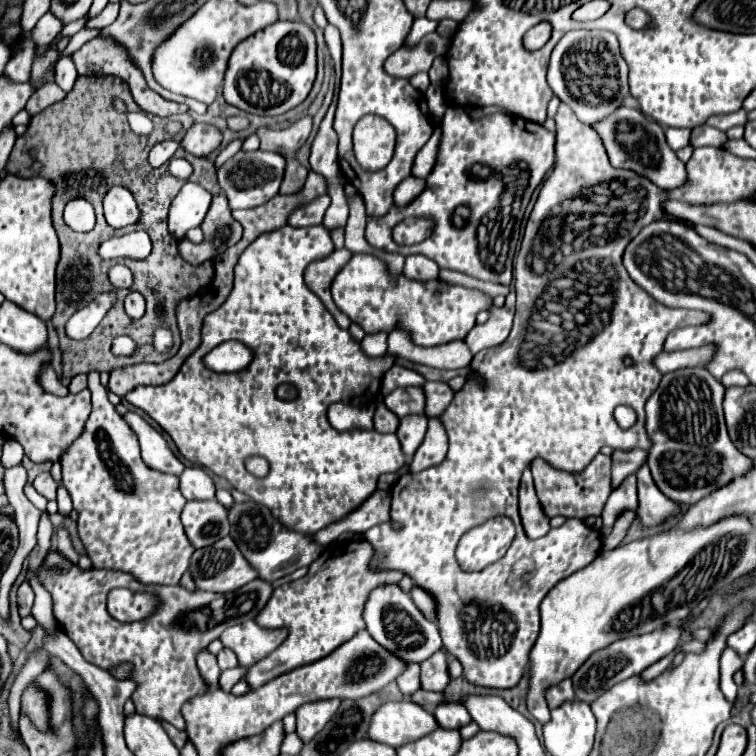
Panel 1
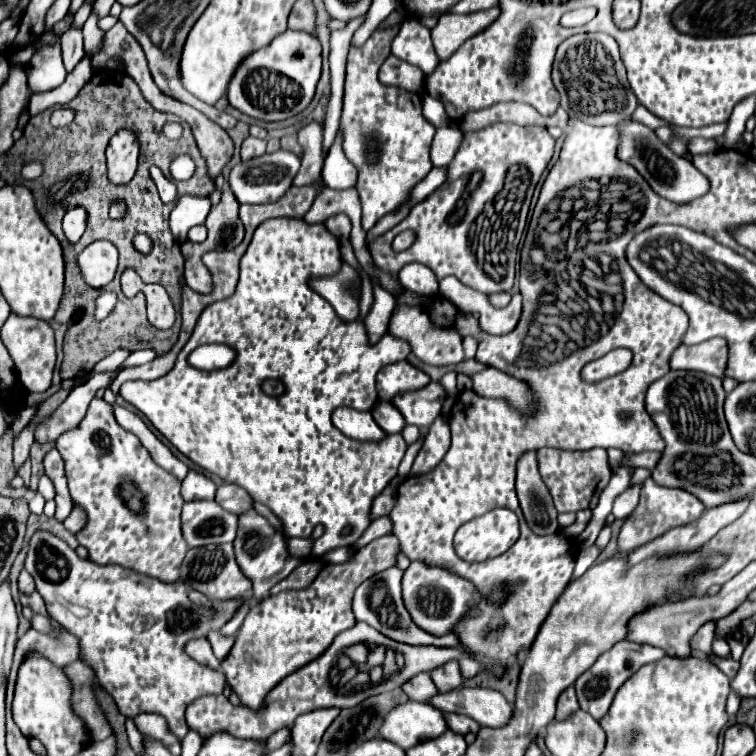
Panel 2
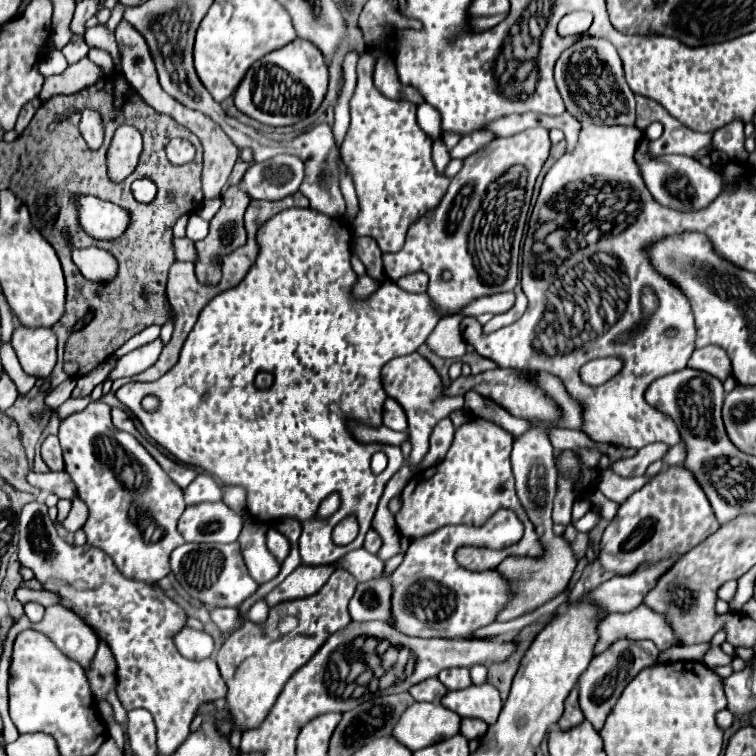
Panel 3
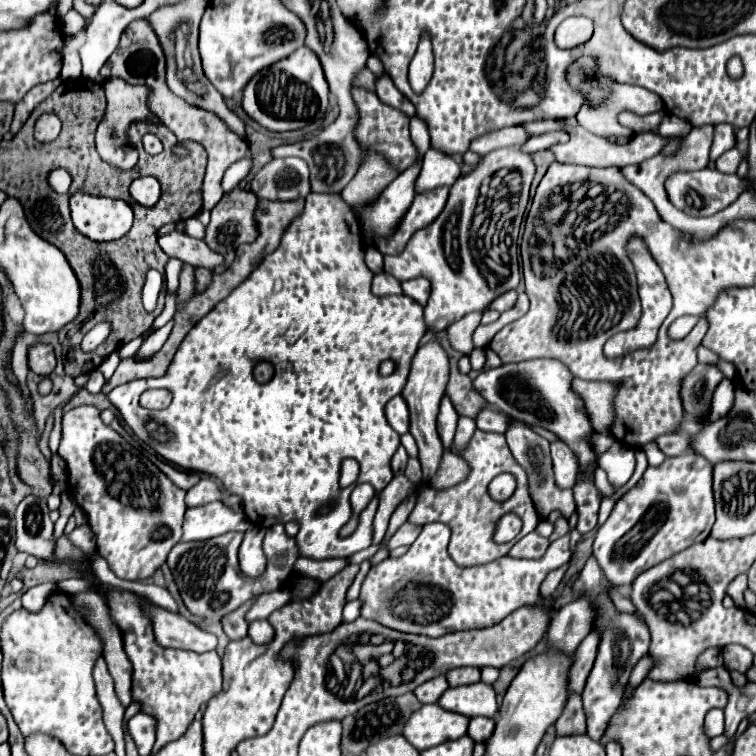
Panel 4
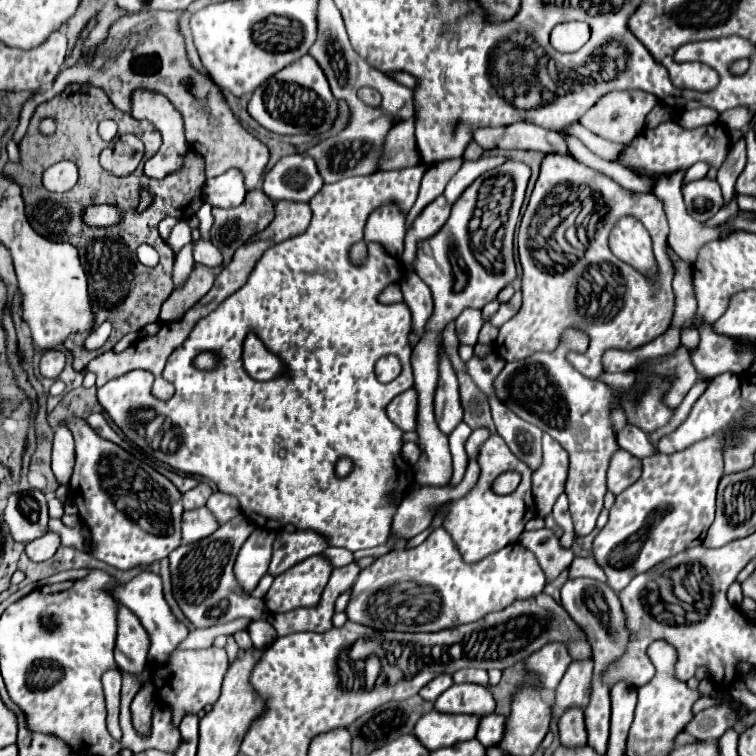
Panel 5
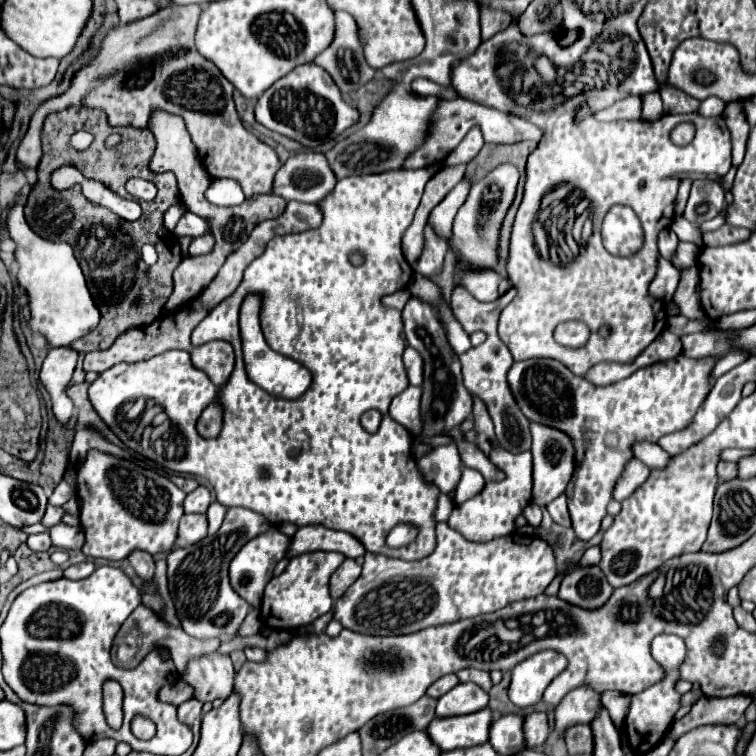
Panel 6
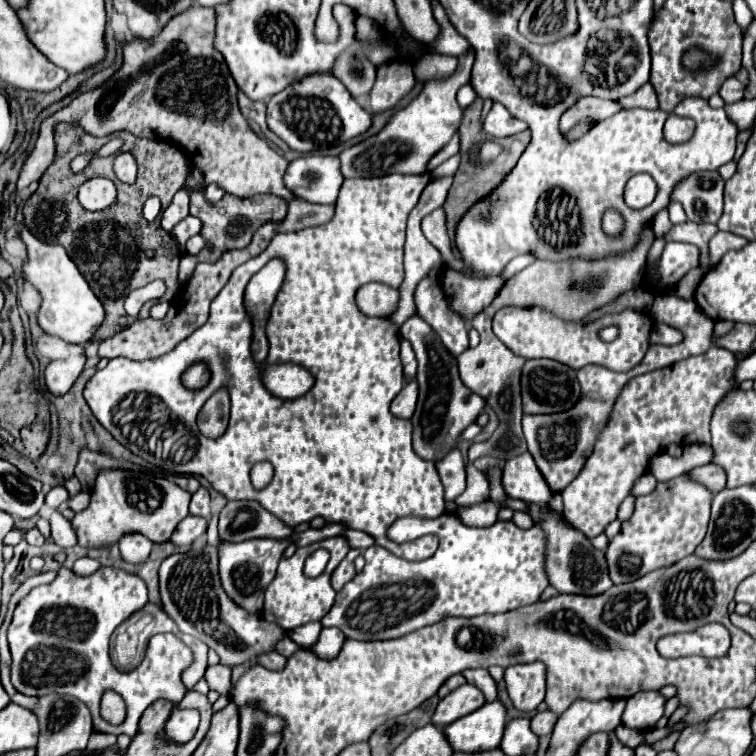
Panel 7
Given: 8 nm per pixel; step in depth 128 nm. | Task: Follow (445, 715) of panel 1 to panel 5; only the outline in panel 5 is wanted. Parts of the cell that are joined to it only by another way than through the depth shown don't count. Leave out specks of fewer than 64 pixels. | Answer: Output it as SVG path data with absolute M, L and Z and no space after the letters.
M488 714L480 720L480 728L478 728L478 734L476 738L486 746L498 746L500 738L504 736L504 722L506 722L506 716L500 716L500 714Z

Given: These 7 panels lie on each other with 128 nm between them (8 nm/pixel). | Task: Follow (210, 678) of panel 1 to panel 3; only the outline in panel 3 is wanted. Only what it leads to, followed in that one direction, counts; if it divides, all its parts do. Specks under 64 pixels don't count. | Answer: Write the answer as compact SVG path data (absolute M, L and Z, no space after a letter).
M182 628L172 640L184 658L204 660L214 654L212 636L206 632L200 632L194 628Z

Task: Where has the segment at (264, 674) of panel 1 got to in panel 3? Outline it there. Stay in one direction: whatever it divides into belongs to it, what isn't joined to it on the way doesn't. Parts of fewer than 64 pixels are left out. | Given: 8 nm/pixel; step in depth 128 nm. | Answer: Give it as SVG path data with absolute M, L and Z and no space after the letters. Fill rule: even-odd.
M370 528L370 530L368 530L368 534L366 534L366 542L364 542L364 548L366 548L368 552L376 554L380 546L382 546L382 538L380 538L380 534L378 534L374 528ZM336 568L330 580L316 594L300 600L282 602L270 608L268 620L262 626L246 620L226 638L220 652L216 654L216 662L220 664L220 674L228 686L226 704L230 720L226 720L224 712L212 716L212 722L224 738L230 738L234 728L246 732L258 728L264 722L264 716L268 716L272 704L276 704L276 698L280 696L290 676L312 658L312 654L324 644L324 640L332 632L344 628L350 622L350 614L346 614L346 608L356 586L356 578L350 572ZM286 616L298 618L298 626L290 632L280 632L280 620Z

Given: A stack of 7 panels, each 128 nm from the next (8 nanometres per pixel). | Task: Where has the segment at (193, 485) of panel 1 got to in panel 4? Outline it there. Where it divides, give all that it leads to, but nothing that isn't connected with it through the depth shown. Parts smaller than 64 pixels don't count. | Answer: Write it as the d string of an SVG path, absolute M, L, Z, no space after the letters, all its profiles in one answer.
M202 478L194 488L190 488L186 492L186 506L188 508L202 506L202 504L208 504L208 502L214 502L220 498L222 498L222 490L218 488L218 484L210 478Z

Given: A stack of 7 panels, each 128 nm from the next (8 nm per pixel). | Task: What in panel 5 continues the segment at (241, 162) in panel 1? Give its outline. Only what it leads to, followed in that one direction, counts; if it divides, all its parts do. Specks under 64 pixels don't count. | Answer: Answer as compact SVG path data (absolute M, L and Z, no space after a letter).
M292 154L282 158L272 170L266 172L264 192L272 200L310 202L320 192L324 180L316 162L308 154Z

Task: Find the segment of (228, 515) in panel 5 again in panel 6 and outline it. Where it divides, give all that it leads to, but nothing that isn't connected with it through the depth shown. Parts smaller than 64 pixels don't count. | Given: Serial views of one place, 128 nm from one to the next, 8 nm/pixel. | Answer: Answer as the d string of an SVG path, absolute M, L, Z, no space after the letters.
M212 502L210 508L207 510L208 519L208 535L216 534L222 520L224 520L224 514L226 514L226 506L222 506L220 502Z

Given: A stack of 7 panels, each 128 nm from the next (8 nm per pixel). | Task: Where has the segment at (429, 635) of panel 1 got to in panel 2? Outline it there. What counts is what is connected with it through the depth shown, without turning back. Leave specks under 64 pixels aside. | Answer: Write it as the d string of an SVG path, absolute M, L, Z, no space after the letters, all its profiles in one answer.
M392 566L368 580L364 580L356 594L354 594L354 602L352 602L352 610L356 620L370 624L372 628L376 628L378 632L386 634L392 640L400 640L406 644L434 644L434 646L462 646L456 634L446 634L442 638L436 636L428 636L424 630L416 628L414 622L410 622L410 614L404 608L402 602L402 590L400 590L400 580L402 580L402 570L398 566Z

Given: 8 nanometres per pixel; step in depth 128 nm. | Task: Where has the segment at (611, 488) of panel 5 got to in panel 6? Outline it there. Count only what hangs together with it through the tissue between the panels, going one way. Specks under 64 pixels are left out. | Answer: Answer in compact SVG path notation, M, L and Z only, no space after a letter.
M635 457L628 462L622 474L622 478L618 480L616 488L614 488L614 498L618 502L626 500L628 496L632 496L632 492L636 488L640 488L650 475L647 467L643 467L643 463Z

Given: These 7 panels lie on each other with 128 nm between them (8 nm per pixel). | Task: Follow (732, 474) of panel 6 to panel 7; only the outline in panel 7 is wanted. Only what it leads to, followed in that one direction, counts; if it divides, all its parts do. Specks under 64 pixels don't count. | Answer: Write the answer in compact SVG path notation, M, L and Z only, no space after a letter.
M716 464L698 466L698 468L694 468L694 470L688 472L688 478L696 480L698 484L704 484L712 494L720 492L726 486L726 474Z

